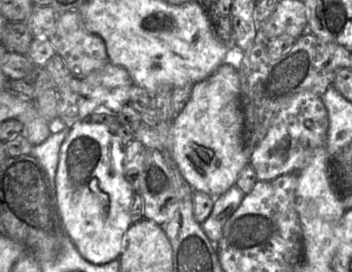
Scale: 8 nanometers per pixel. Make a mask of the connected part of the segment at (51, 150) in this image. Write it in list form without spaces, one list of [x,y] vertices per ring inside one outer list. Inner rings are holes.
[[[66,128],[65,130],[51,133],[43,143],[34,145],[31,150],[31,155],[34,156],[43,167],[54,193],[56,193],[55,178],[59,162],[59,152],[69,129],[70,128]]]

